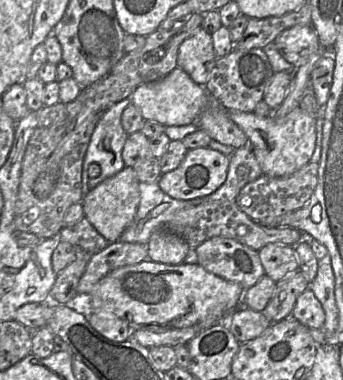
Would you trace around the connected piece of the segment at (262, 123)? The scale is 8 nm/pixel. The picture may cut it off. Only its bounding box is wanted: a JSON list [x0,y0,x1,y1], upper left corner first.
[228,107,317,177]

